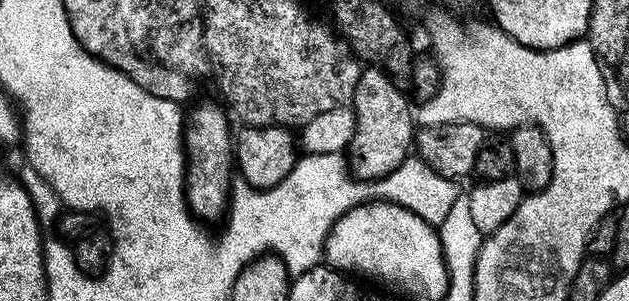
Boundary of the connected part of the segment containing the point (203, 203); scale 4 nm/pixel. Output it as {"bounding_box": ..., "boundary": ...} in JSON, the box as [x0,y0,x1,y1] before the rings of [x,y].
{"bounding_box":[184,103,234,221],"boundary":[[[219,103],[200,104],[186,116],[184,130],[184,198],[197,221],[216,220],[228,211],[230,189],[234,179],[234,140],[228,136],[230,116]]]}

